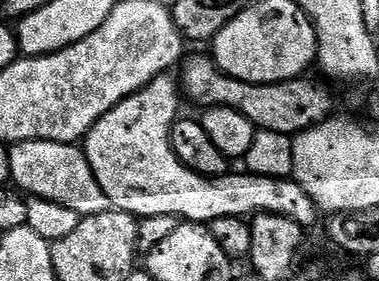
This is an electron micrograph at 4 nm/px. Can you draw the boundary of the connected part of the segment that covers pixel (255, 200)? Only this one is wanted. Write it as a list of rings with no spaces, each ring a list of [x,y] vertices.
[[[157,76],[147,87],[121,100],[95,122],[83,141],[85,156],[110,205],[118,212],[130,212],[138,218],[171,214],[182,221],[204,225],[215,218],[249,218],[259,212],[289,216],[303,226],[315,223],[319,217],[317,205],[292,178],[272,180],[252,174],[200,176],[179,162],[169,135],[174,120],[178,119],[177,107],[183,96],[178,81],[171,77]]]

